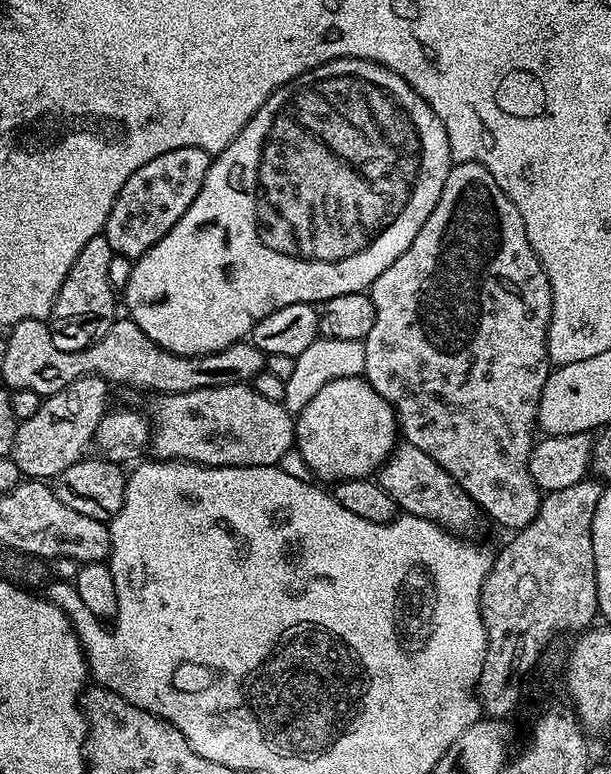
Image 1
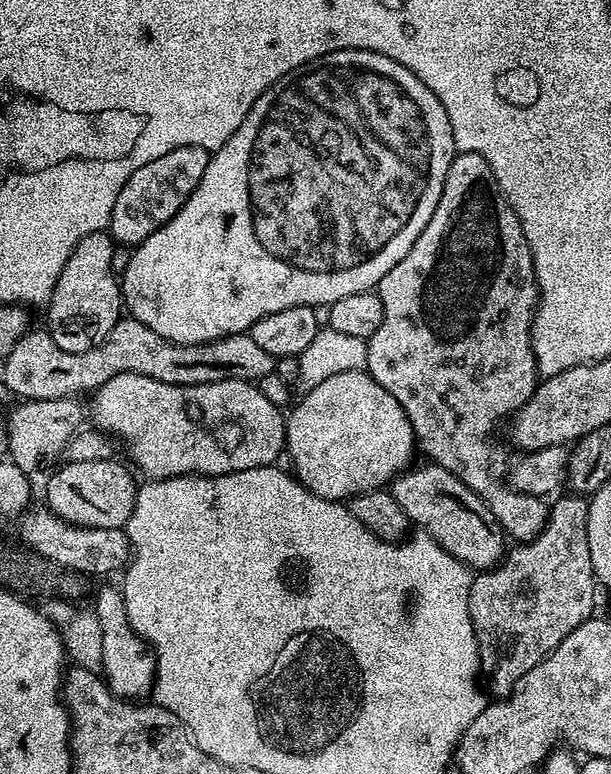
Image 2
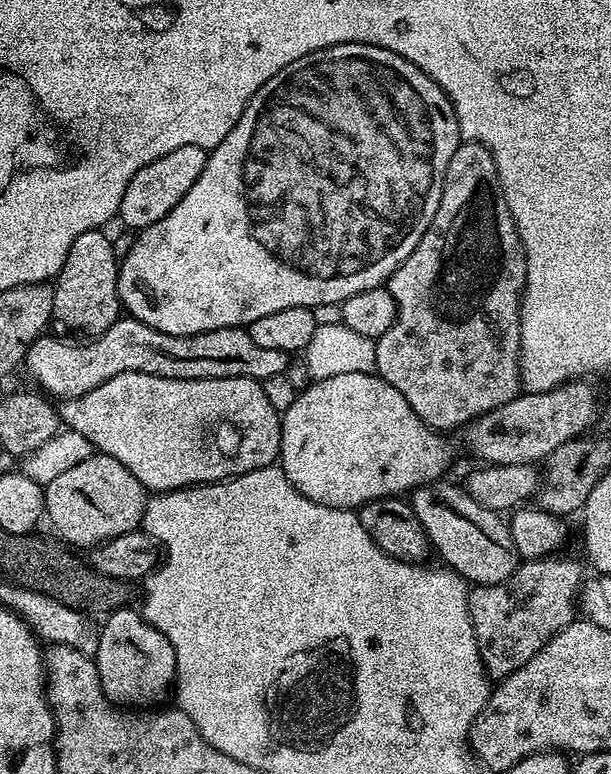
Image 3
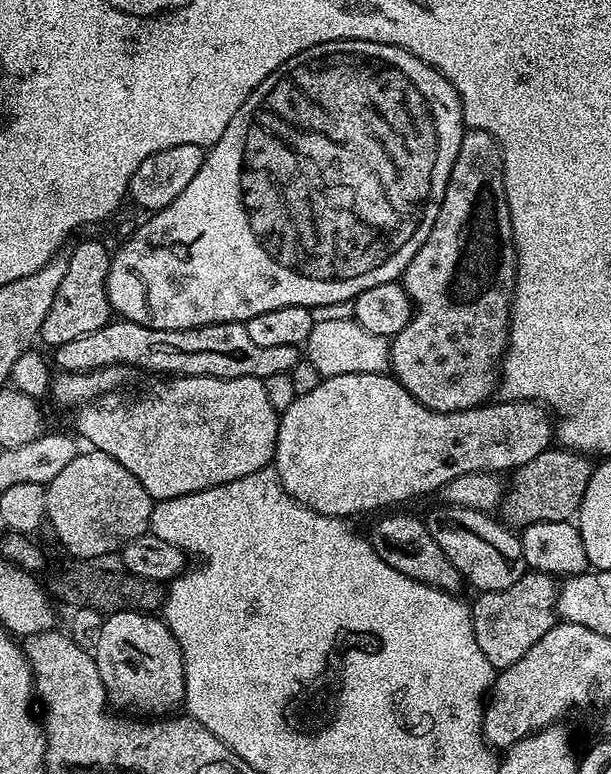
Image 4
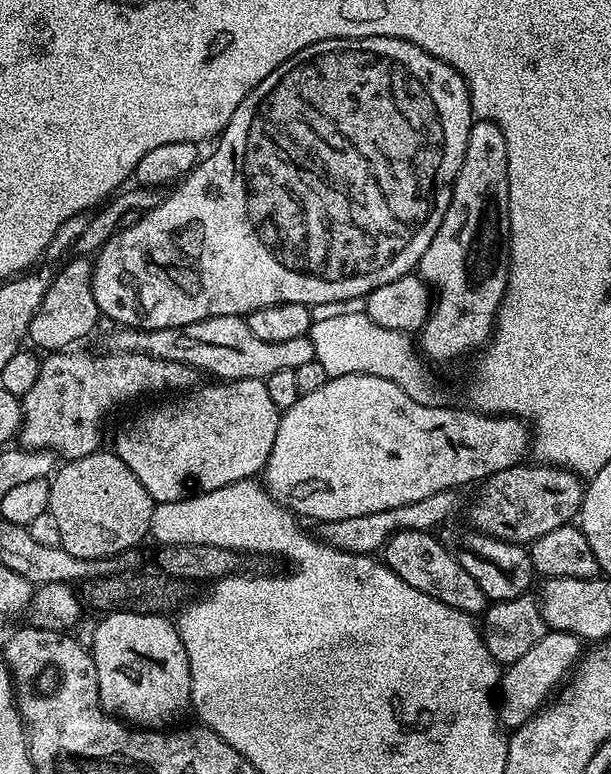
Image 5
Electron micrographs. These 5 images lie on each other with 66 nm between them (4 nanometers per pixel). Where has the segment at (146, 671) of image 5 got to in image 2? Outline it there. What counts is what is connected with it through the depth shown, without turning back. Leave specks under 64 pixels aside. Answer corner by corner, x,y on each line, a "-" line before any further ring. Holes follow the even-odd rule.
119,587
97,590
94,620
102,634
102,672
106,677
108,689
121,700
136,702
147,697
156,681
156,654
152,645
147,644
130,626
126,618
124,593

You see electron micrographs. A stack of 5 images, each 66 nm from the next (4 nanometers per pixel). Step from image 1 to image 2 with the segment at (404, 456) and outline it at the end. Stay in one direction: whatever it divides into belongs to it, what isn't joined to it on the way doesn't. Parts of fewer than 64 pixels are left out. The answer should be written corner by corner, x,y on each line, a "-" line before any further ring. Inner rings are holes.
431,462
409,466
393,478
390,491
402,506
406,518
417,529
423,530
456,560
472,570
496,567
506,552
506,533
490,514
480,495
470,490
450,470

